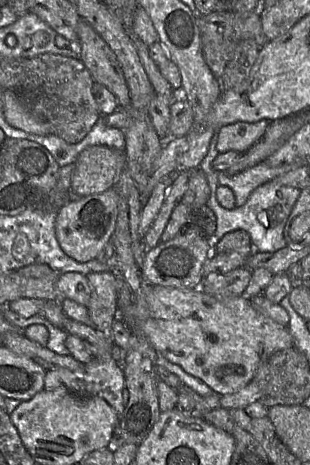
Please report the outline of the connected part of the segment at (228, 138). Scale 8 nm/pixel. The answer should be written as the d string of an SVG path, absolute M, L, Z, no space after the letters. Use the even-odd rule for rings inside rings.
M262 119L257 122L239 121L222 126L218 130L216 144L218 152L237 151L245 153L262 139L269 122Z

